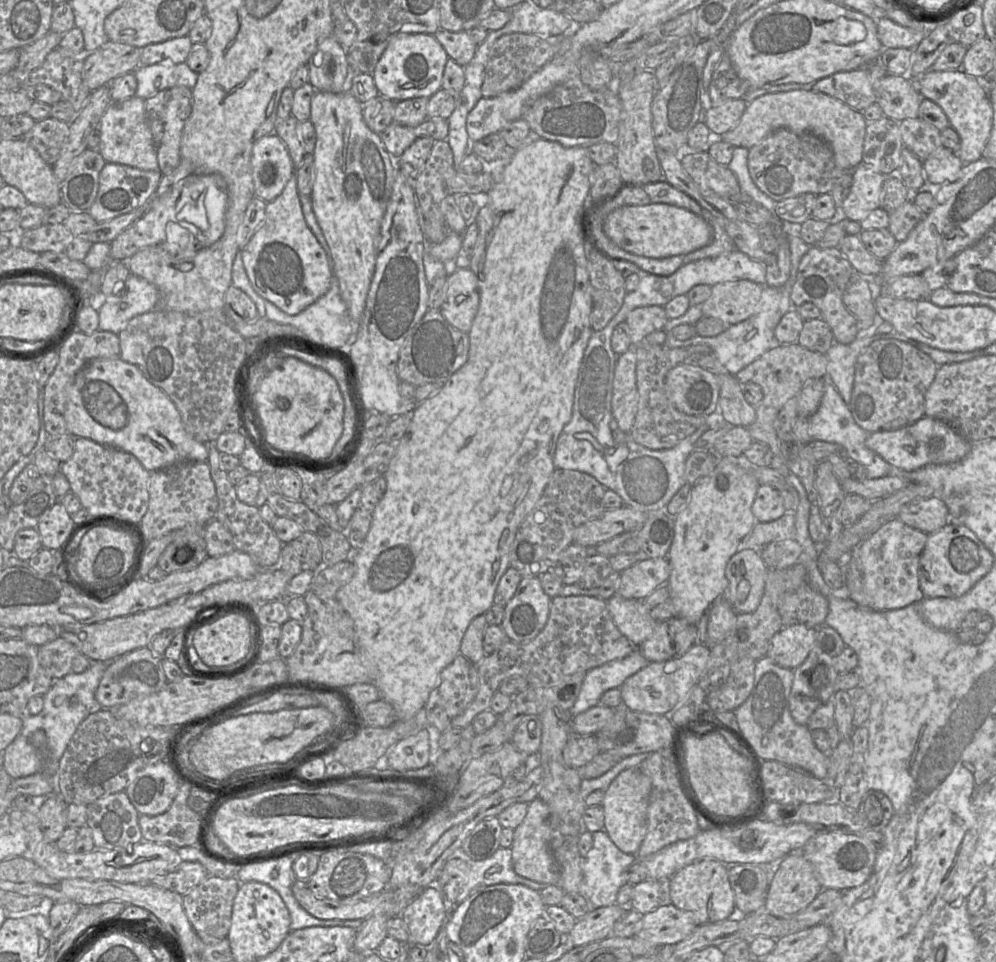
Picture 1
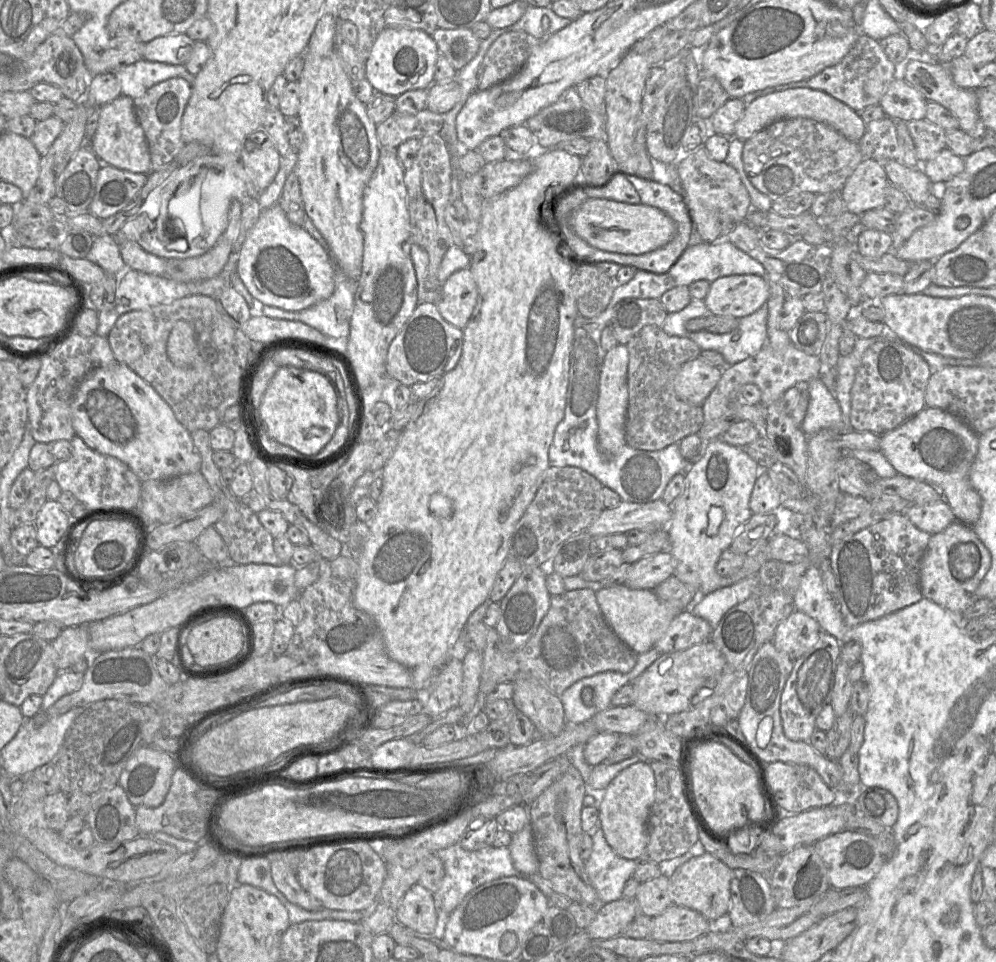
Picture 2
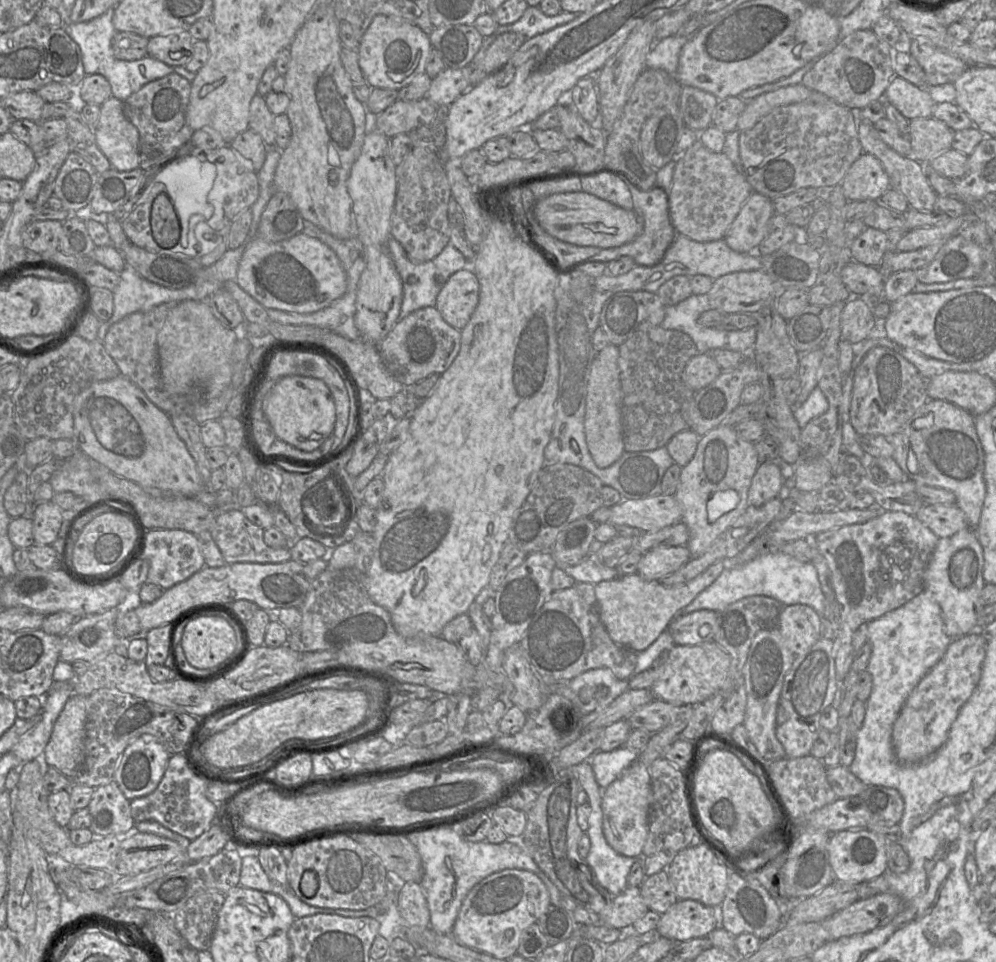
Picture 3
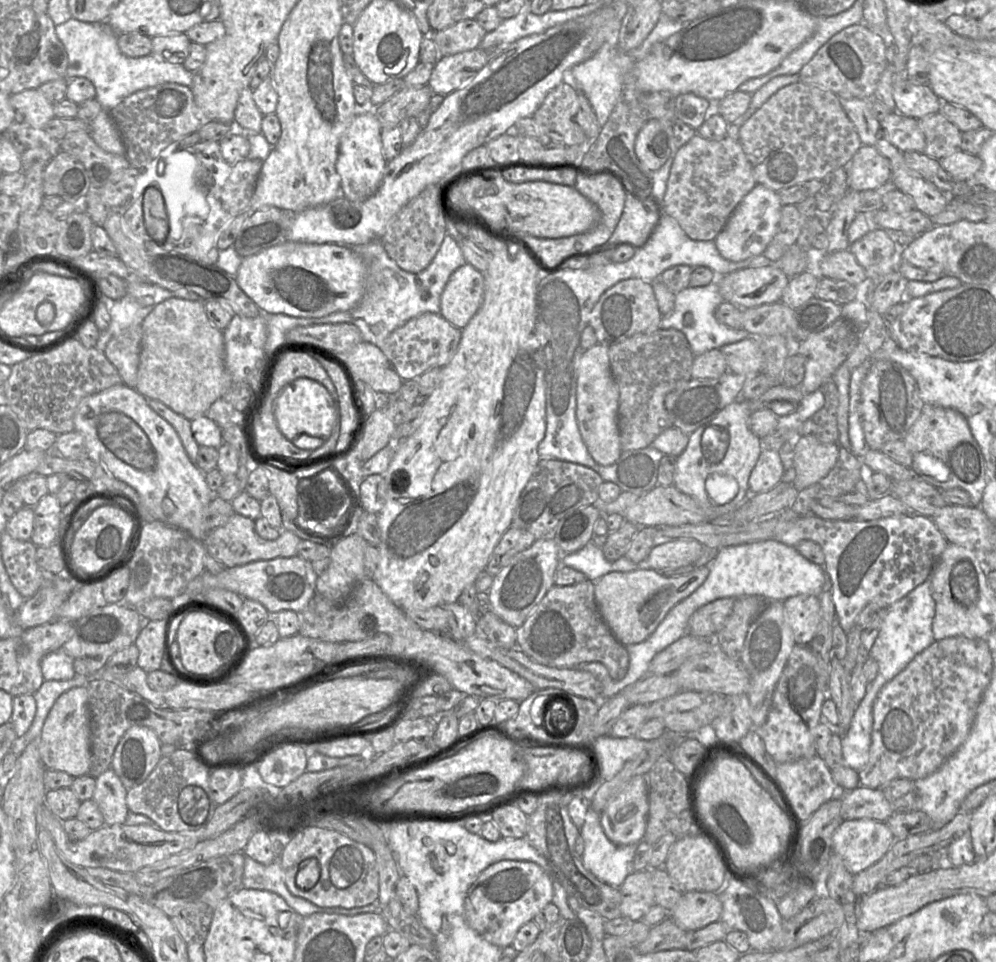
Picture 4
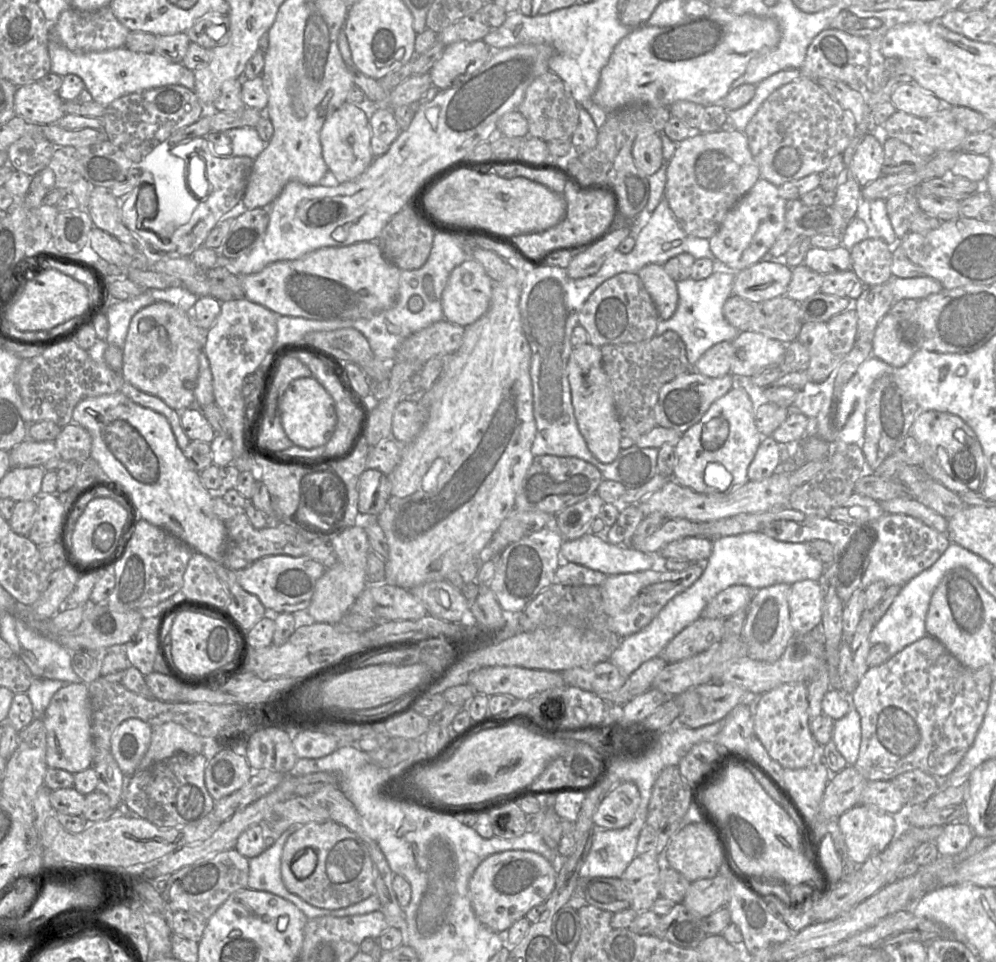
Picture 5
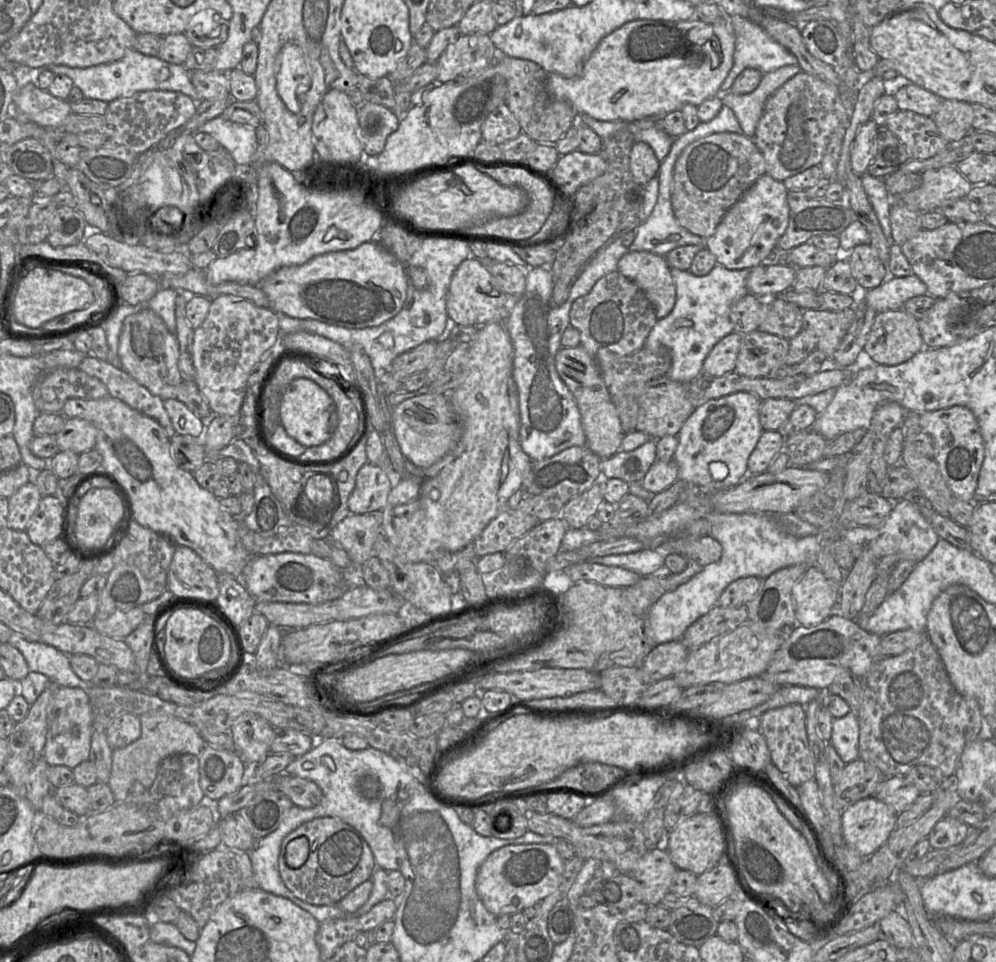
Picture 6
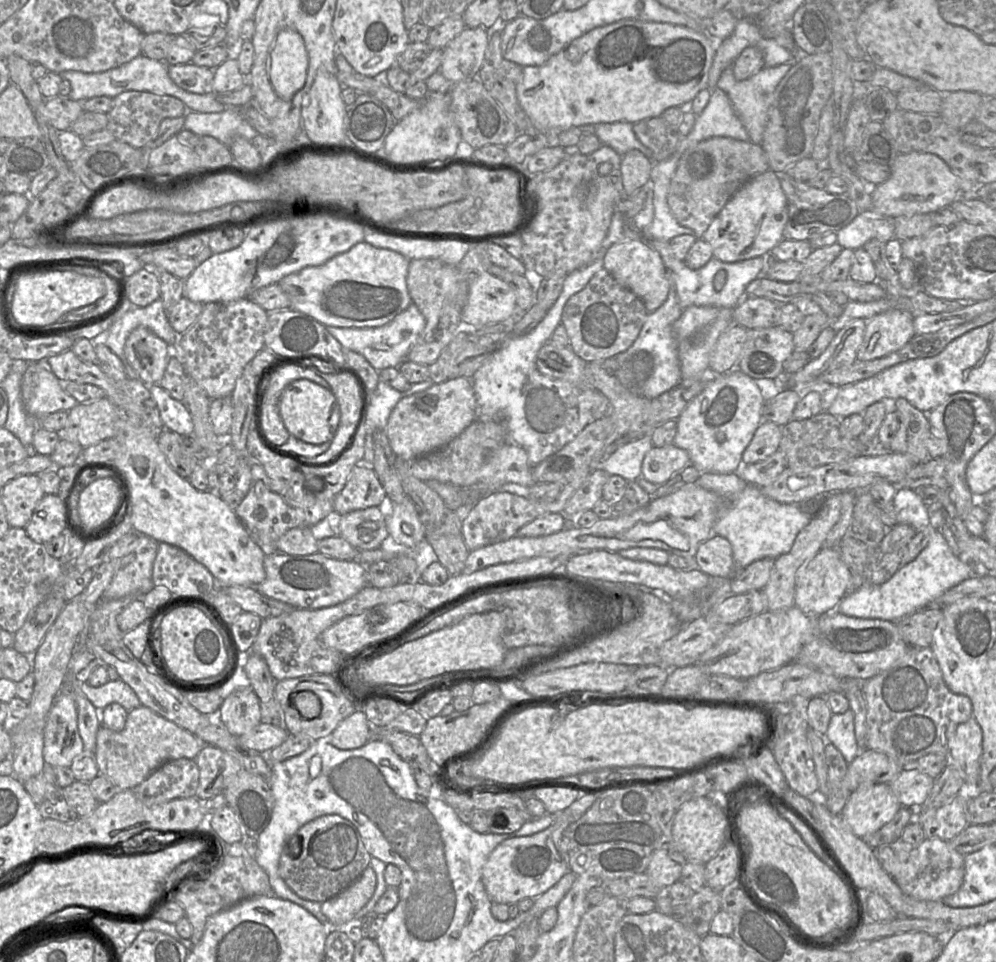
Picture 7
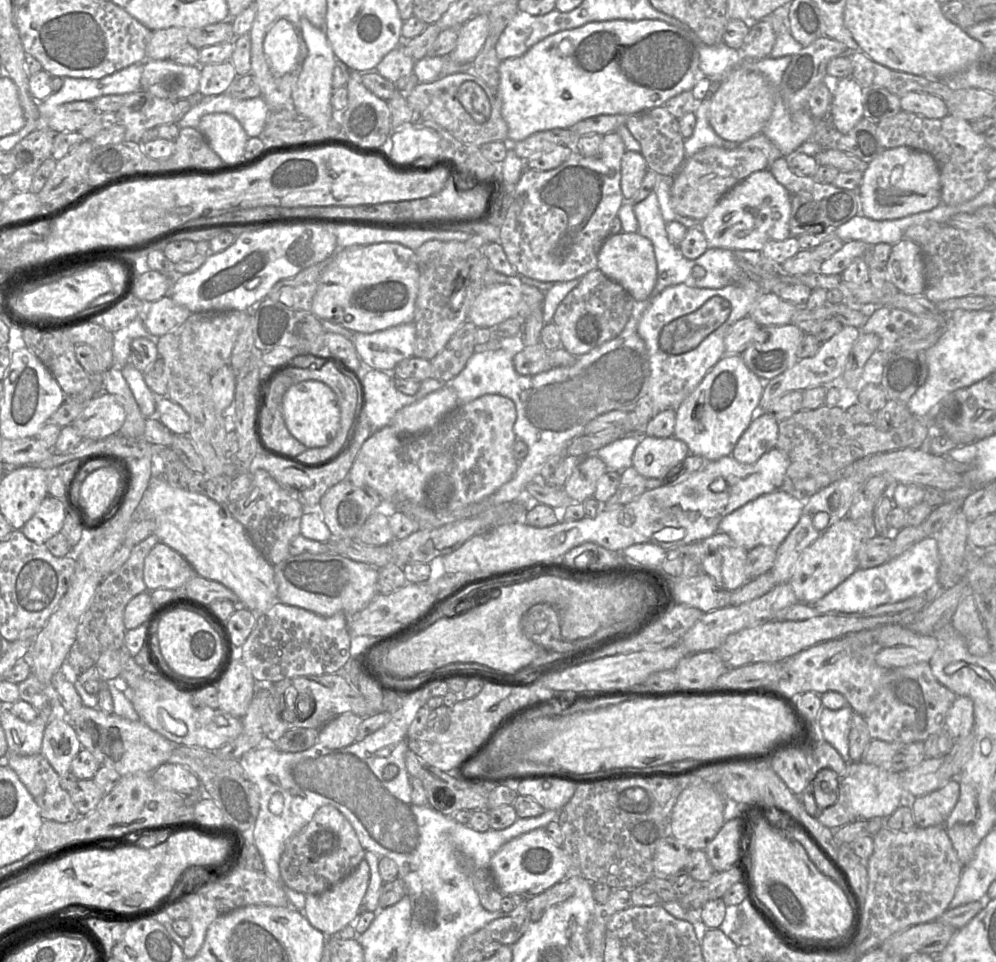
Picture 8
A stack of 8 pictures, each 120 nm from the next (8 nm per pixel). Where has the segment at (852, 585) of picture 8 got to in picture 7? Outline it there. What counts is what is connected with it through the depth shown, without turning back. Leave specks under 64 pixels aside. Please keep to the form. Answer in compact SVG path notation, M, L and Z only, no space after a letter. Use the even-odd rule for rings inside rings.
M941 505L930 507L929 515L931 527L938 531L919 555L913 561L901 566L884 584L873 585L866 581L859 588L849 591L835 611L848 617L898 622L914 612L927 608L935 599L960 582L976 576L974 566L956 556L939 532L944 523Z

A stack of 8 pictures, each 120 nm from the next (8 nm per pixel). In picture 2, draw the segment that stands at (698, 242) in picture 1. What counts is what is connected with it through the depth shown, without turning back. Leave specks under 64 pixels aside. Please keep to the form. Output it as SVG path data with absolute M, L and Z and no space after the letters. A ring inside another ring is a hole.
M587 199L571 216L574 232L589 245L612 253L639 255L670 242L676 233L674 221L663 211L642 203L628 204L610 199Z

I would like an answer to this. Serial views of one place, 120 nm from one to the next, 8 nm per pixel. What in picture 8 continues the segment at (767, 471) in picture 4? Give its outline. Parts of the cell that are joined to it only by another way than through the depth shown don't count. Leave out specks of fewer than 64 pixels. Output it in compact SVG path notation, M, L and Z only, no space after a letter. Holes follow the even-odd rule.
M758 412L739 438L732 457L742 464L754 464L776 447L778 433L777 419L769 412Z

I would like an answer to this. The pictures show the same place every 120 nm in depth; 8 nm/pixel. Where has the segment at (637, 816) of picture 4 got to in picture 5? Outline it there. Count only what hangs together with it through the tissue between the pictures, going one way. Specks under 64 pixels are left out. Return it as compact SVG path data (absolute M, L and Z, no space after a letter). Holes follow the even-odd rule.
M621 782L600 803L593 816L594 824L601 829L624 828L634 819L639 803L637 786L632 782Z

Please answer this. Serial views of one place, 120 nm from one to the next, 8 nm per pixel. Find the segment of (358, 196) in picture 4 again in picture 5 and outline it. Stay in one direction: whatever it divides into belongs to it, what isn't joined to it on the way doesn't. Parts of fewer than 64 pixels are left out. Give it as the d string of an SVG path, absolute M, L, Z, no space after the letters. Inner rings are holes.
M346 101L325 120L320 132L322 156L328 170L339 183L356 179L372 164L375 157L371 152L370 141L369 118L355 104Z

